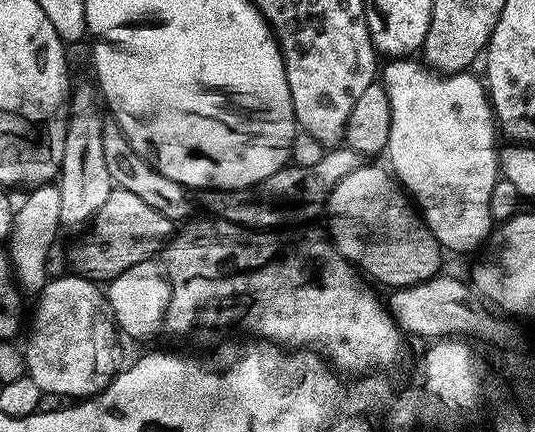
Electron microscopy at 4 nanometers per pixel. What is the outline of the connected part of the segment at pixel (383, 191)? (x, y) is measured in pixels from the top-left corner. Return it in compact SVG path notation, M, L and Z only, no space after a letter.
M357 167L334 186L324 208L330 214L329 238L338 254L375 284L408 287L439 274L444 251L398 180L382 167Z

